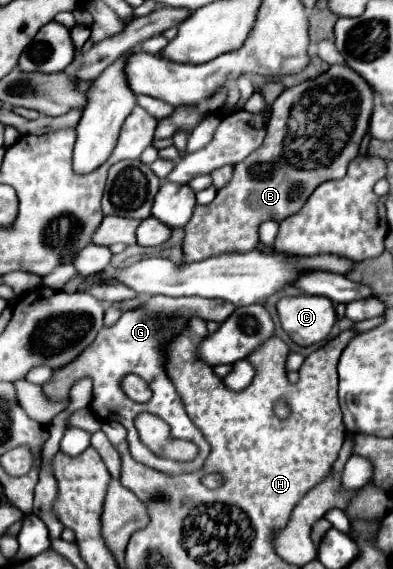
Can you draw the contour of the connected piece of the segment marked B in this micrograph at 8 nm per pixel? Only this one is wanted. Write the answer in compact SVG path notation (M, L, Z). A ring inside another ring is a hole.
M330 65L326 73L284 89L272 105L268 135L260 149L234 165L232 181L210 205L196 207L184 227L184 261L252 251L262 221L294 215L320 183L346 175L348 163L358 157L362 137L368 133L372 111L372 89L348 65ZM290 119L298 123L298 129L288 129Z

